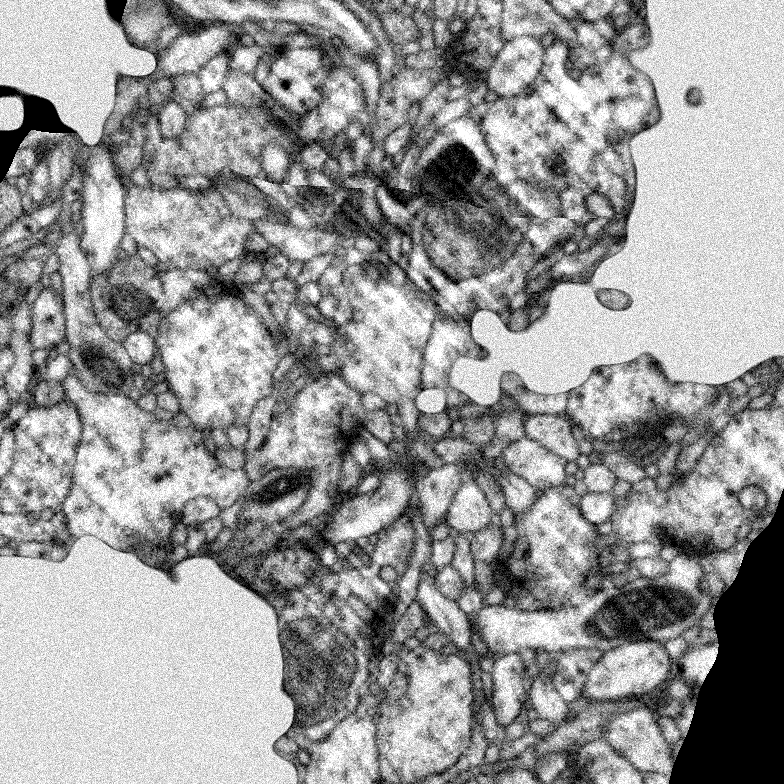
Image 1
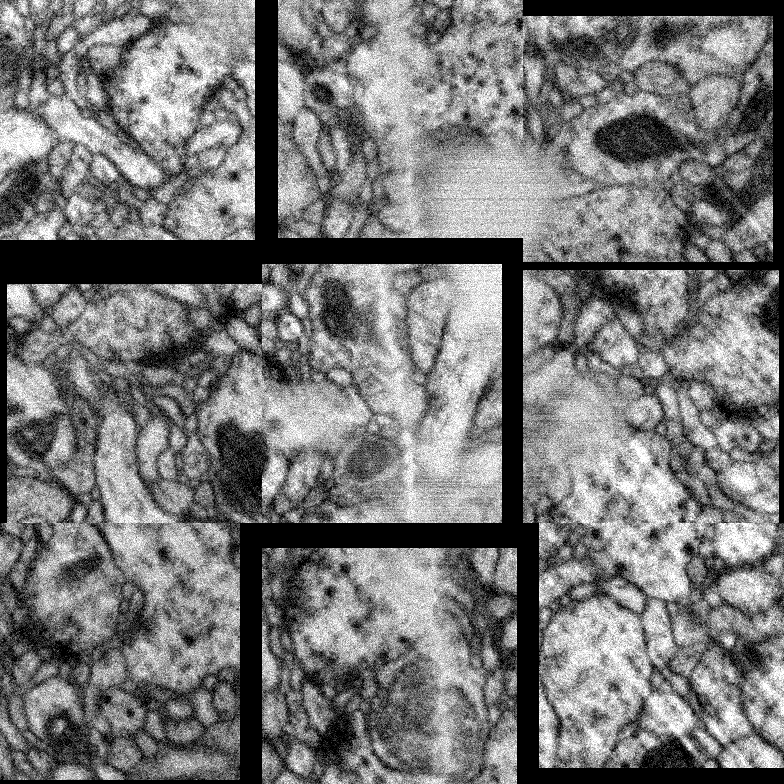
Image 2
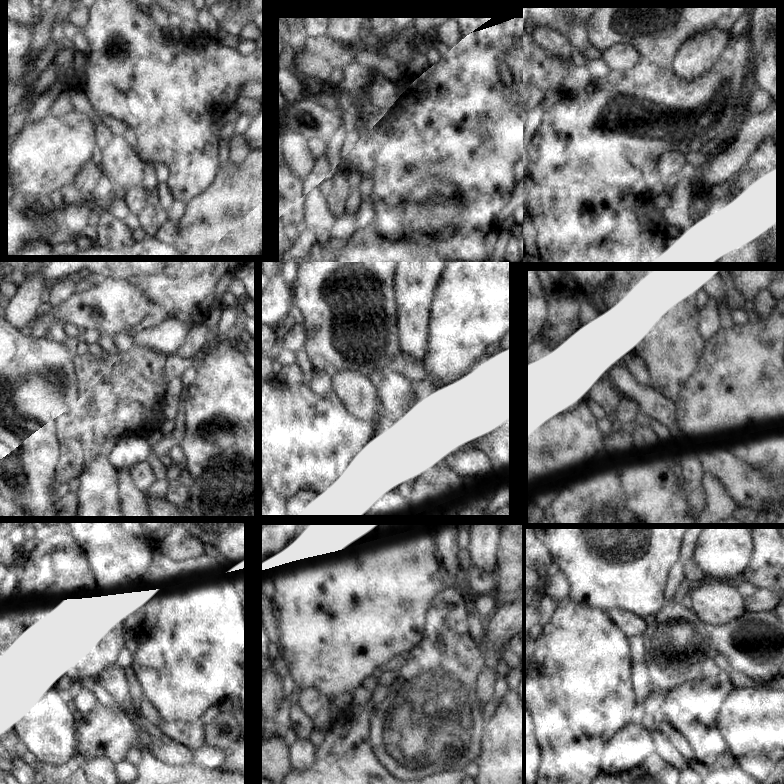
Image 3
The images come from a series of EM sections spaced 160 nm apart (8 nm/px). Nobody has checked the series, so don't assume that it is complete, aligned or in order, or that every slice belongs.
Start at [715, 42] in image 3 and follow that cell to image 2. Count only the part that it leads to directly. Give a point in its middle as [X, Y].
[713, 99]

